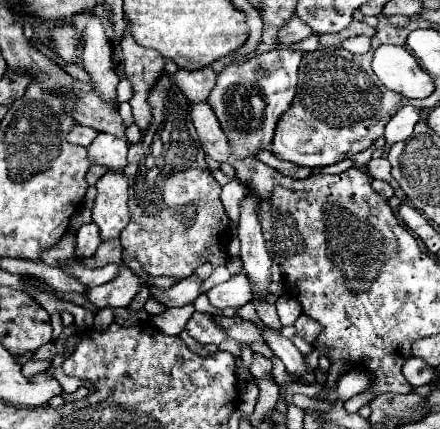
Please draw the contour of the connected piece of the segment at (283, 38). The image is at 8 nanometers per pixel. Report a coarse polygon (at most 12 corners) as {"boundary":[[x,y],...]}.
{"boundary":[[291,17],[277,33],[279,45],[291,45],[313,35],[299,17]]}

